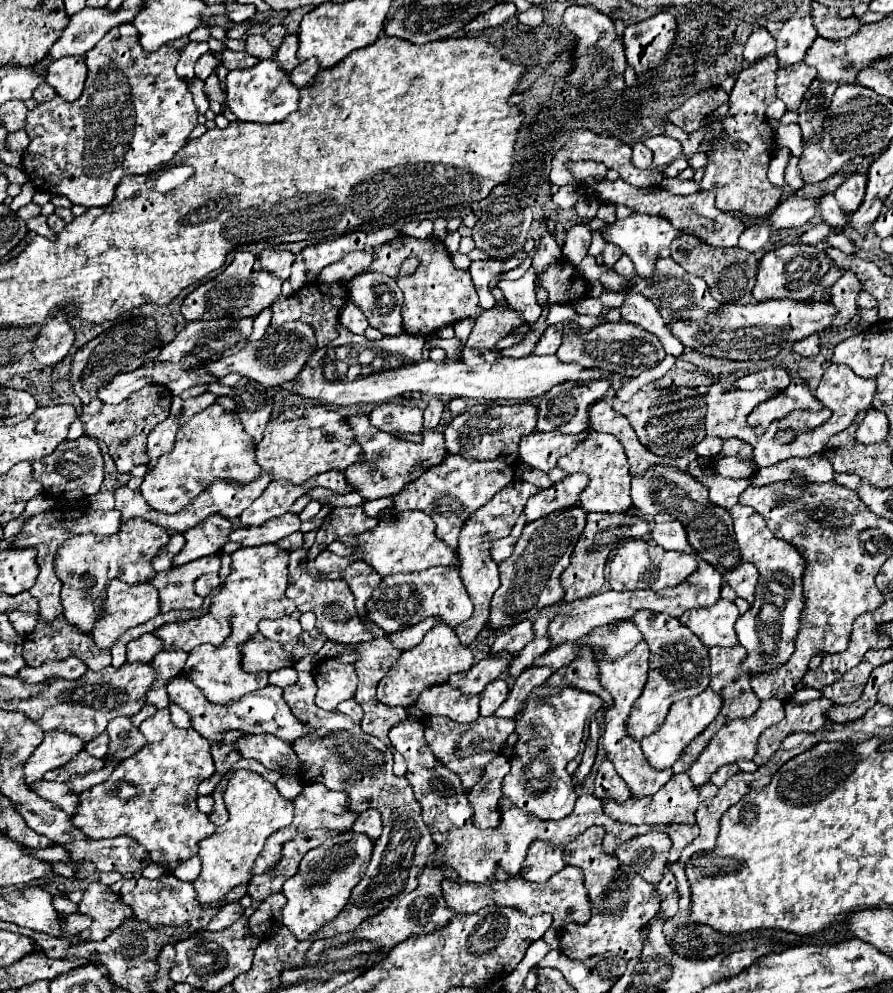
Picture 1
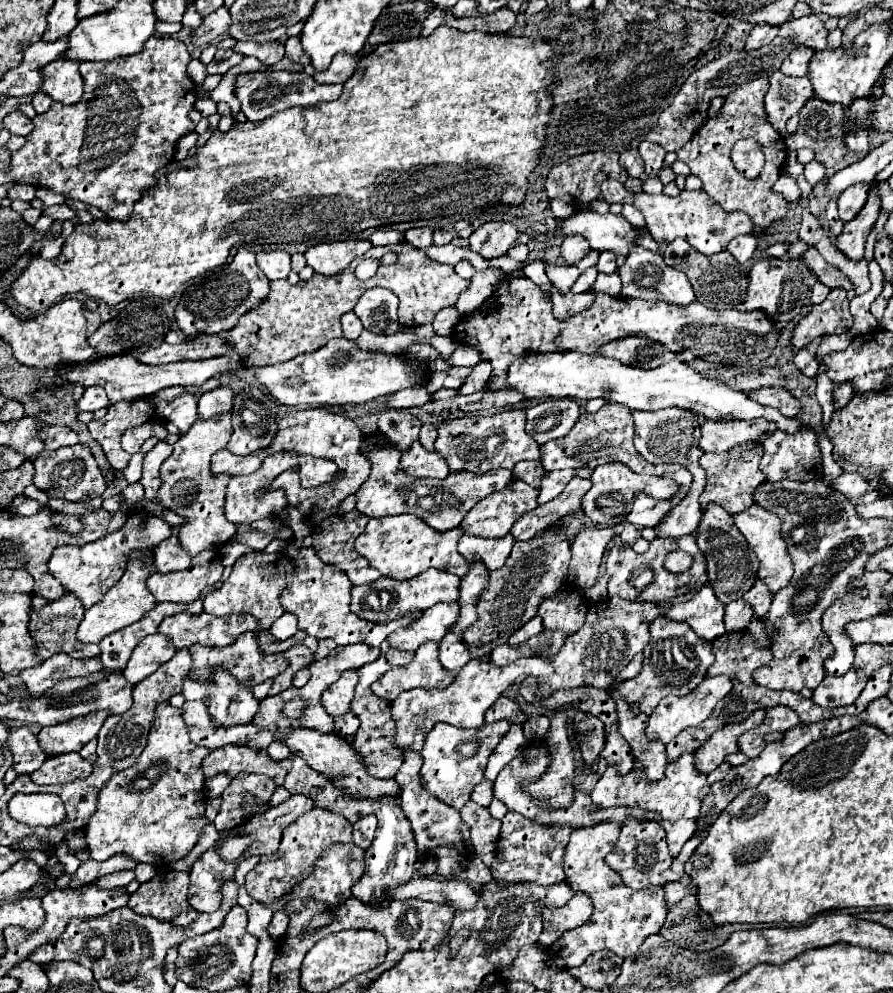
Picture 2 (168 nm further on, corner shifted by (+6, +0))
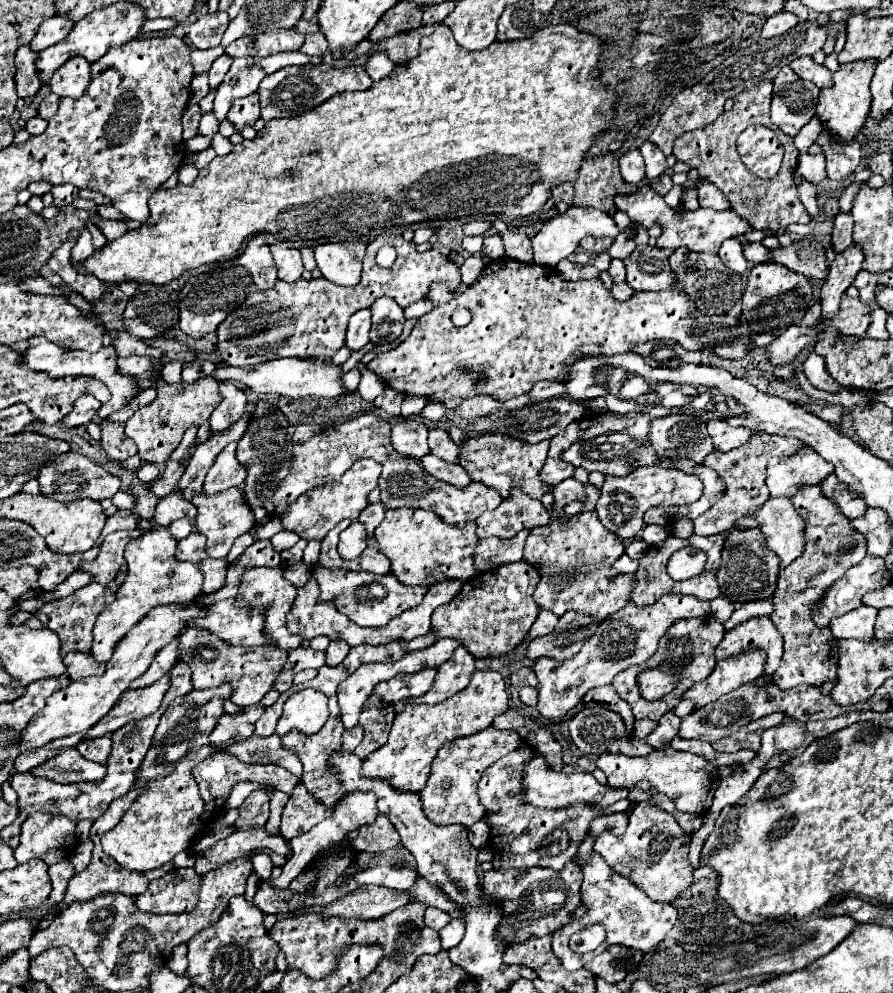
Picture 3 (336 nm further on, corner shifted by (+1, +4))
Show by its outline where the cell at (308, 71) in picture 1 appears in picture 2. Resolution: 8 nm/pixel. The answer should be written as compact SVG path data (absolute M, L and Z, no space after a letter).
M338 54L330 68L324 70L324 72L316 72L314 78L322 84L334 84L334 82L346 82L354 72L356 72L356 66L358 66L358 60L360 56L346 56L346 54Z

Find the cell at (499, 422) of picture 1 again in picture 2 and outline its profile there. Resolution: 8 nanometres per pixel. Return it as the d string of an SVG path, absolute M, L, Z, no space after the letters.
M504 410L494 416L472 414L446 422L438 430L436 450L446 460L450 472L490 472L494 468L512 470L520 460L540 460L540 446L524 430L524 410Z

